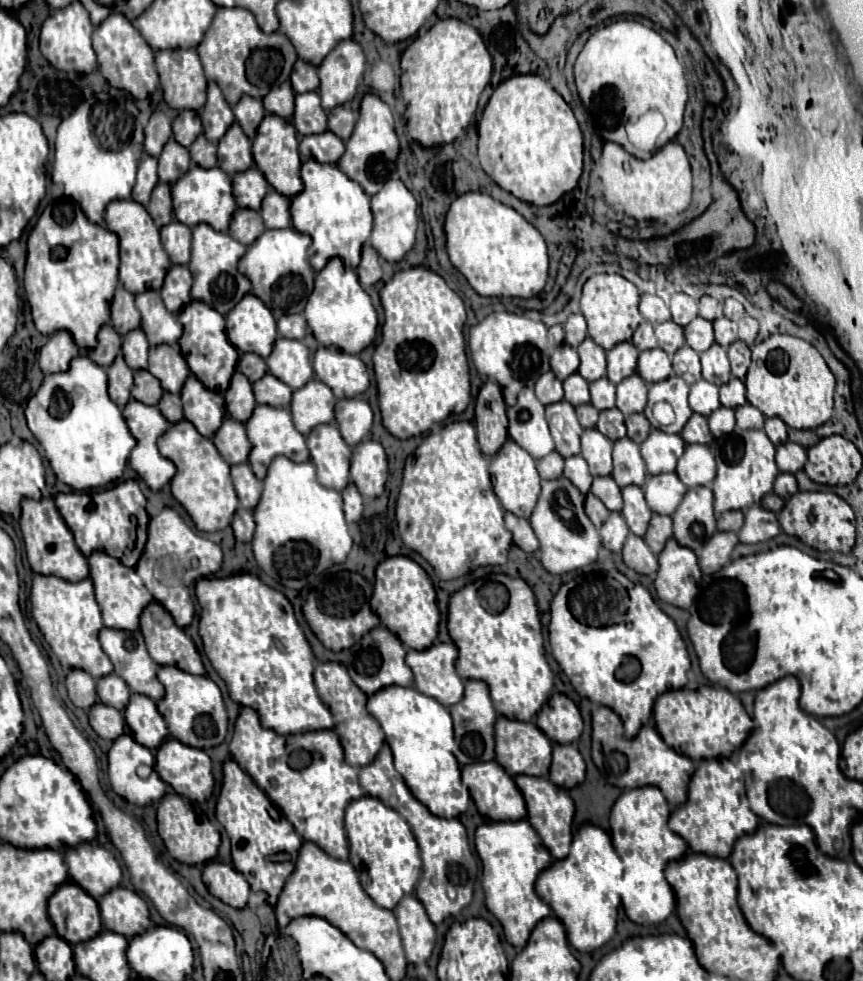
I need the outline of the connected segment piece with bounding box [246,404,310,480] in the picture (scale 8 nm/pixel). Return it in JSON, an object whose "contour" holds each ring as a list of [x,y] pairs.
{"contour":[[[258,404],[254,408],[254,414],[250,416],[250,422],[246,422],[246,434],[248,434],[248,440],[252,444],[252,450],[250,450],[250,456],[248,456],[248,464],[254,470],[254,476],[260,478],[260,480],[266,476],[266,470],[268,470],[268,466],[270,466],[274,456],[282,454],[282,456],[288,456],[294,462],[306,462],[310,458],[304,436],[294,428],[292,416],[284,408]]]}

